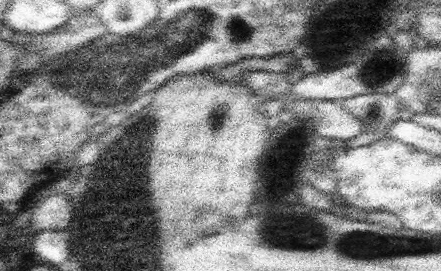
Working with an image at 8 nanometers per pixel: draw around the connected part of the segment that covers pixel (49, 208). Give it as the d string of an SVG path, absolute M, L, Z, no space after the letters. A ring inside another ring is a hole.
M54 193L39 200L32 209L32 231L62 231L72 222L72 204L66 193Z

